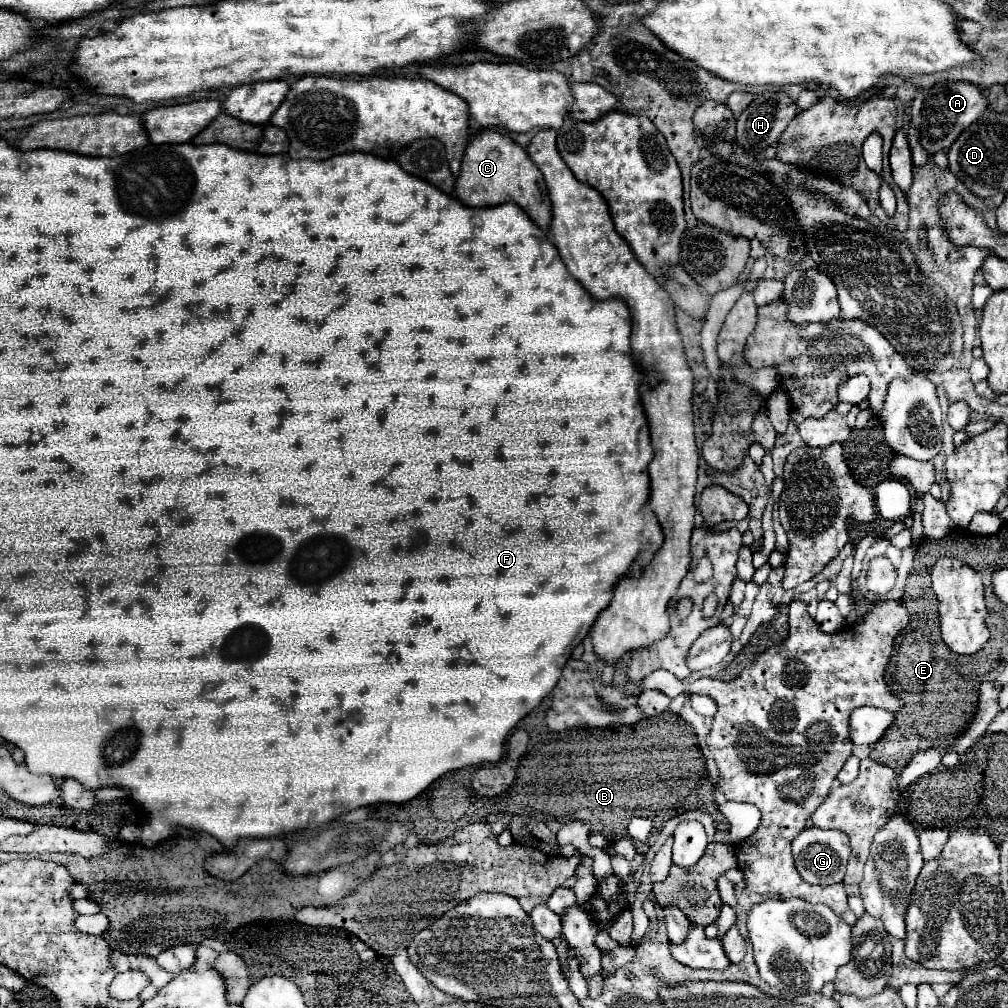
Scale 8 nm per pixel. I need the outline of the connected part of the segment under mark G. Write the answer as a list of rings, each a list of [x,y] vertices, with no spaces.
[[[805,829],[801,831],[793,843],[793,859],[801,879],[809,885],[833,885],[843,883],[847,859],[849,859],[849,837],[843,831],[823,831],[823,829]]]

